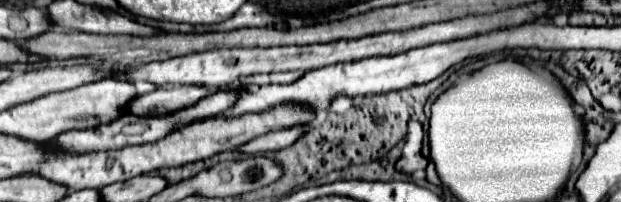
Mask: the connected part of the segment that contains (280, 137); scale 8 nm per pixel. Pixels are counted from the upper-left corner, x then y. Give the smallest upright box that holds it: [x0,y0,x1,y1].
[240,124,310,154]

